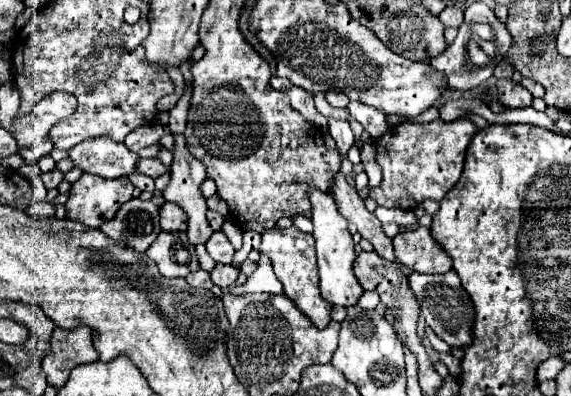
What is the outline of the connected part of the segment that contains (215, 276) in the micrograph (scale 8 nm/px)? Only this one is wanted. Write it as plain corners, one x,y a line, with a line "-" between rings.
215,265
215,269
211,271
211,281
221,289
231,287
237,281
237,277
239,277
239,269
233,265

